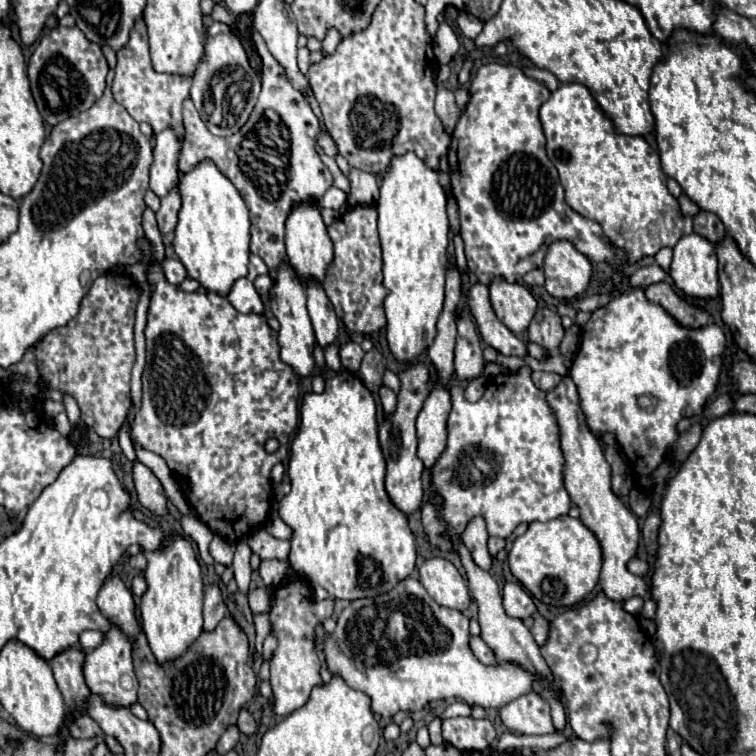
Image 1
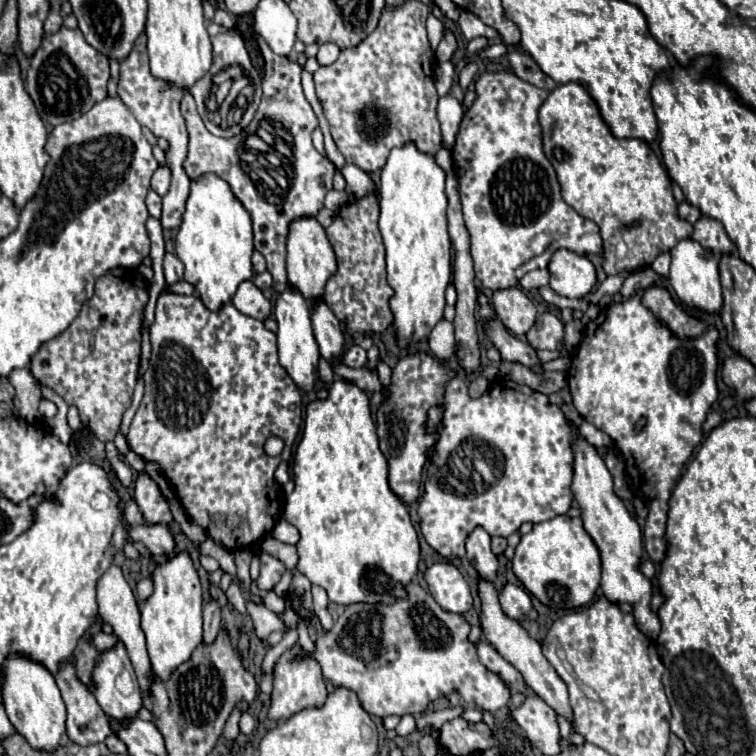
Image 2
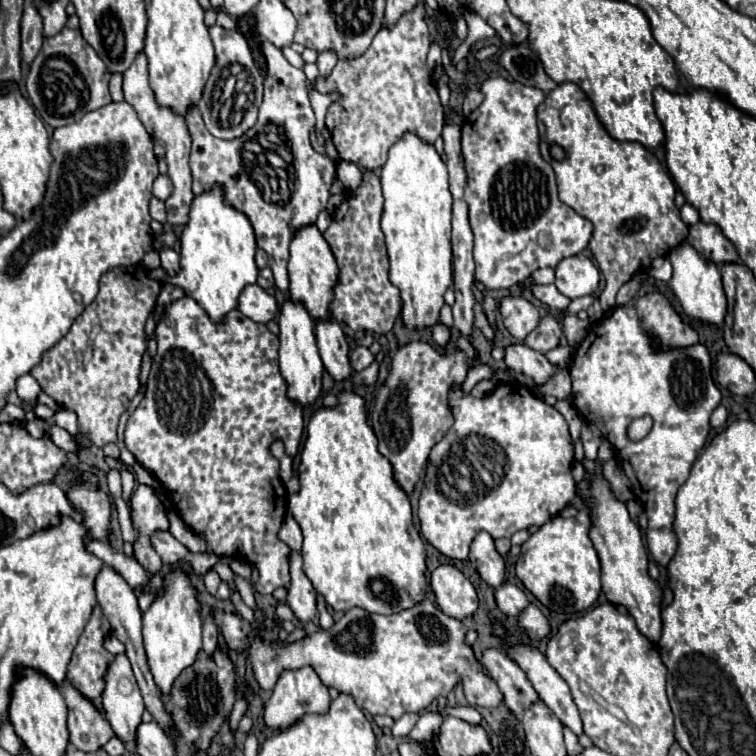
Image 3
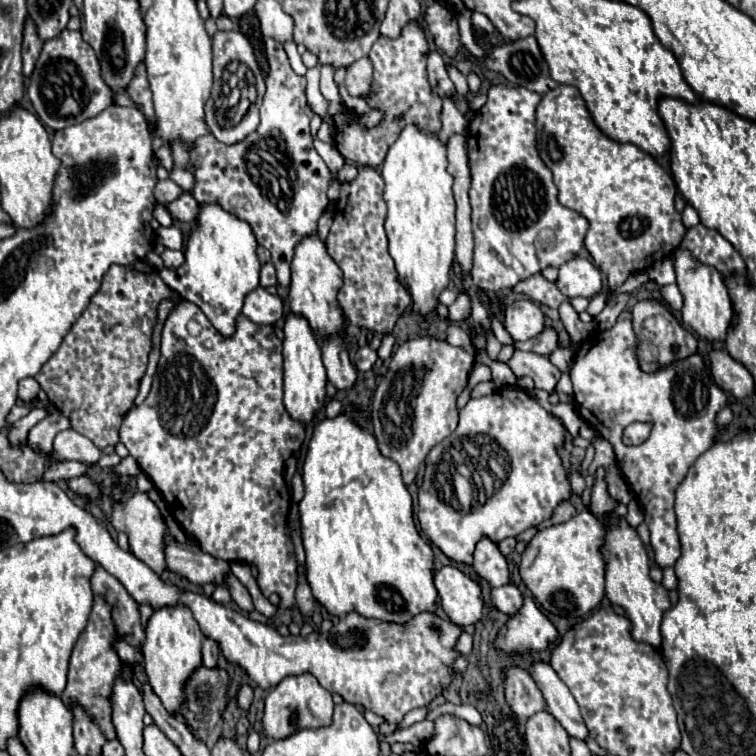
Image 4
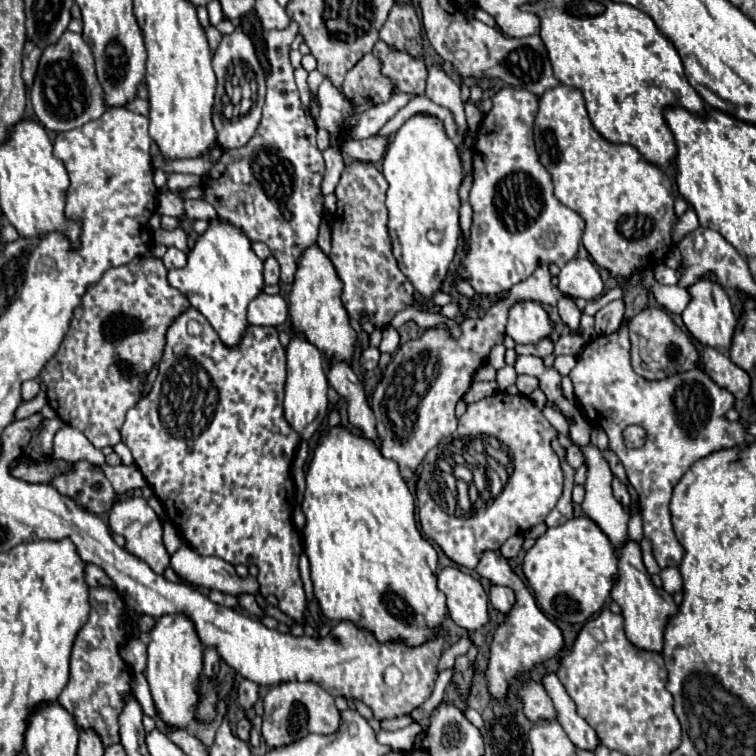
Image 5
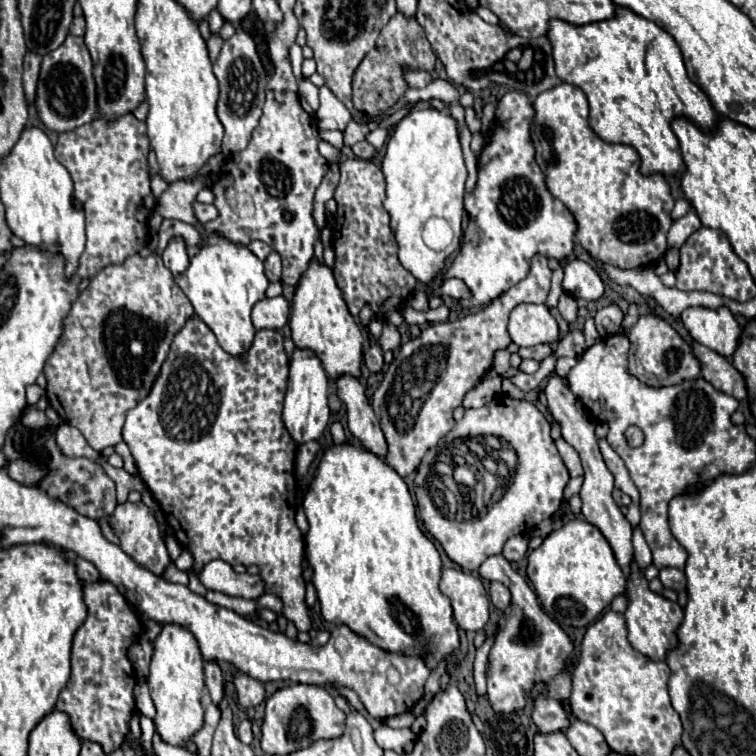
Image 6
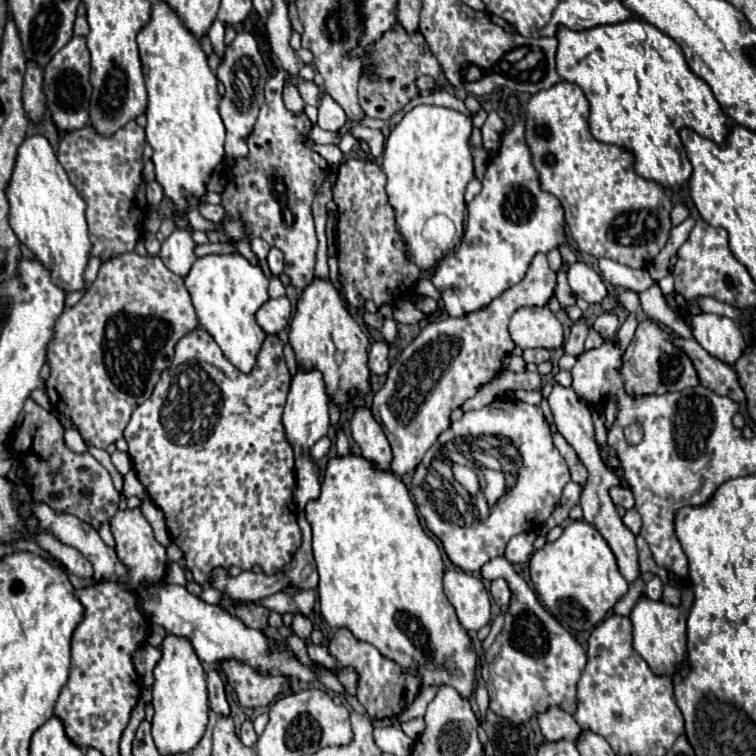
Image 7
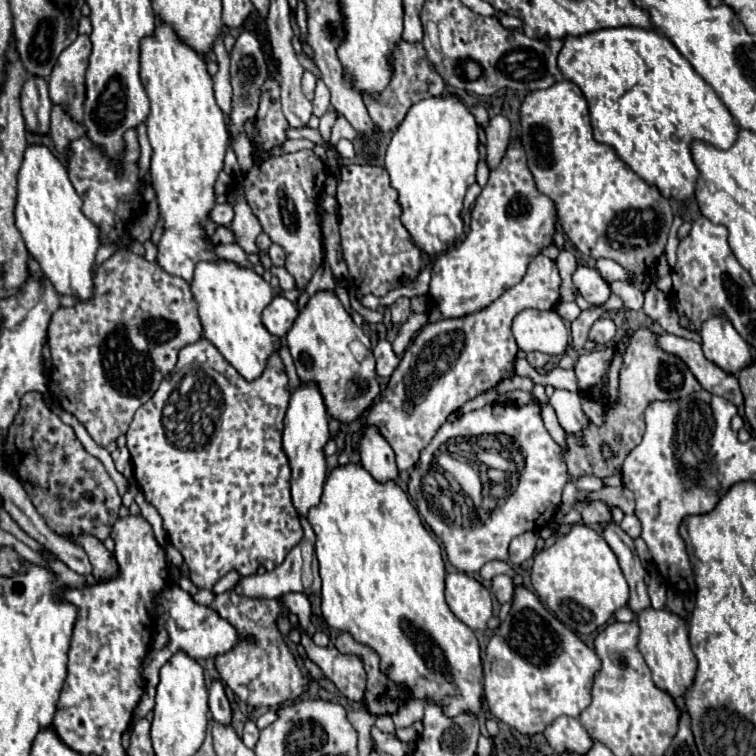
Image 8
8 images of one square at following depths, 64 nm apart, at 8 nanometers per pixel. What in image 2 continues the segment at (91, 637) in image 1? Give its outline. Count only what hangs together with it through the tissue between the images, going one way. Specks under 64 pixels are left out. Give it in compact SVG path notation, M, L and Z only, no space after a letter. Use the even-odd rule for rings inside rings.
M100 632L92 638L92 644L100 651L112 649L117 641L118 639L114 634L106 634L104 632Z

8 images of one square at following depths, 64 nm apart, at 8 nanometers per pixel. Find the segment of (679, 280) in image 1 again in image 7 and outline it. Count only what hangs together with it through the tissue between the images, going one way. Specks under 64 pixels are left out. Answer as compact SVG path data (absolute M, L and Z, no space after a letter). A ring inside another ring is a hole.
M704 312L700 316L686 316L686 324L692 326L692 334L698 344L724 364L734 366L748 348L744 334L730 318Z

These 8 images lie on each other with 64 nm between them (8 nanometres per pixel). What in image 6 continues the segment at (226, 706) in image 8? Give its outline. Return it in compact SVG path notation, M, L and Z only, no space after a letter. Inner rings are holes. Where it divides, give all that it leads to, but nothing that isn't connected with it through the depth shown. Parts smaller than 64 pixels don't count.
M206 662L204 672L206 672L206 688L210 692L210 698L216 706L220 706L220 702L224 698L224 682L222 682L220 668L216 662Z

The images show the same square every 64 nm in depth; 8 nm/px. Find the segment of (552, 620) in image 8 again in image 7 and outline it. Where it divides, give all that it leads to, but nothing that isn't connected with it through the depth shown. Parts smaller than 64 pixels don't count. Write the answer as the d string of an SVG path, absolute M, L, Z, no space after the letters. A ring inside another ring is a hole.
M492 558L490 562L486 562L482 568L482 578L504 578L508 580L512 590L512 604L506 612L504 628L496 636L494 644L486 650L486 658L480 670L490 694L490 710L500 718L518 726L528 724L532 716L538 716L552 706L562 708L568 714L574 714L578 708L578 680L588 664L586 650L566 628L562 628L562 624L552 614L548 614L548 610L540 604L534 590L514 572L512 564L506 558Z

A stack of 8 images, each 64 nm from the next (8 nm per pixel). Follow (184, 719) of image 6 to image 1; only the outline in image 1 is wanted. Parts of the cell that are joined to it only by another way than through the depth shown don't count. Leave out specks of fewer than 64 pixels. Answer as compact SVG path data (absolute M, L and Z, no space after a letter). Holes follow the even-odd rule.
M172 538L162 550L146 552L146 582L148 590L142 596L140 620L142 632L148 638L150 650L158 664L172 662L188 652L202 634L202 574L192 544L184 538Z

